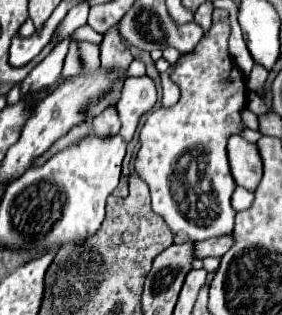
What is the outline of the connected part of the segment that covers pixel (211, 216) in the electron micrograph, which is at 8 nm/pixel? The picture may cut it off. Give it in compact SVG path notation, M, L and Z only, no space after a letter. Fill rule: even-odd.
M222 18L218 22L212 22L210 30L196 46L196 50L178 58L174 70L170 72L170 80L178 84L180 100L170 108L150 114L140 132L142 148L136 158L136 170L148 182L152 208L166 220L174 232L176 244L184 240L208 240L232 234L234 228L236 210L232 208L230 198L236 182L228 166L226 144L232 134L240 134L244 130L242 110L246 108L248 88L242 70L230 58L228 38L230 20ZM184 158L200 158L200 170L196 174L204 180L210 180L208 192L196 192L192 188L194 184L186 182L194 172L180 164Z

